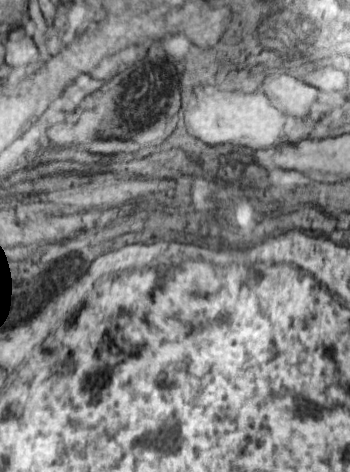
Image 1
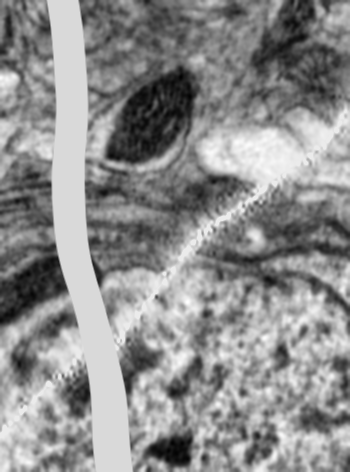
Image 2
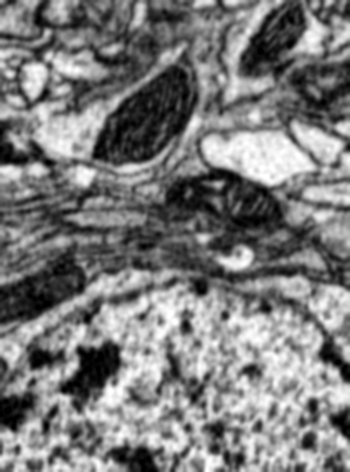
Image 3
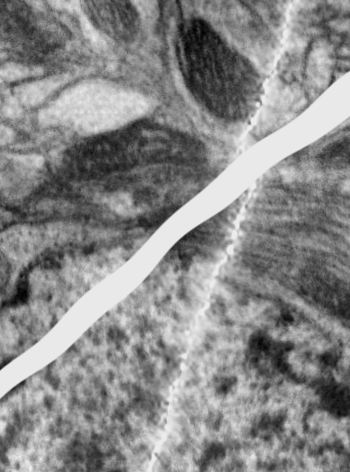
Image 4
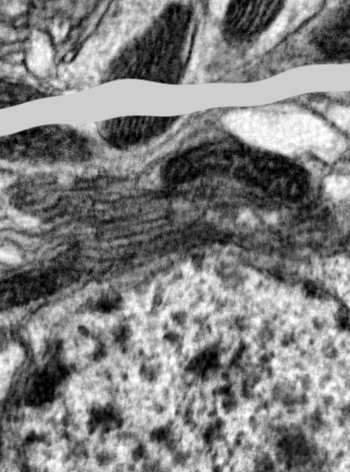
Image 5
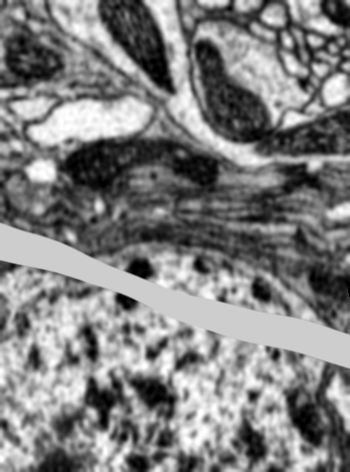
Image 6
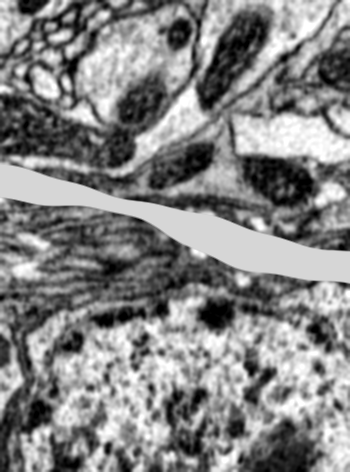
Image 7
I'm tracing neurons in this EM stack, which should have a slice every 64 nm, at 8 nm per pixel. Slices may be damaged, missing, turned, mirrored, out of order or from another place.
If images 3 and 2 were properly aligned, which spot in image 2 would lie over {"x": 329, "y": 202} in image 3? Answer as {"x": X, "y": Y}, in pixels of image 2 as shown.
{"x": 344, "y": 183}

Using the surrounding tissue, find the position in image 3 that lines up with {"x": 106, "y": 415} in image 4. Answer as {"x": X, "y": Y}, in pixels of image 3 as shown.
{"x": 256, "y": 446}

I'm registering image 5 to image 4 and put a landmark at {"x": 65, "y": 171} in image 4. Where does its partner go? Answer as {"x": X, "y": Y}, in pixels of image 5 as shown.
{"x": 303, "y": 191}

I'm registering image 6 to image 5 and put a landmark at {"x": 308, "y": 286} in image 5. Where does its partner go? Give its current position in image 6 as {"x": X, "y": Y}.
{"x": 56, "y": 294}

